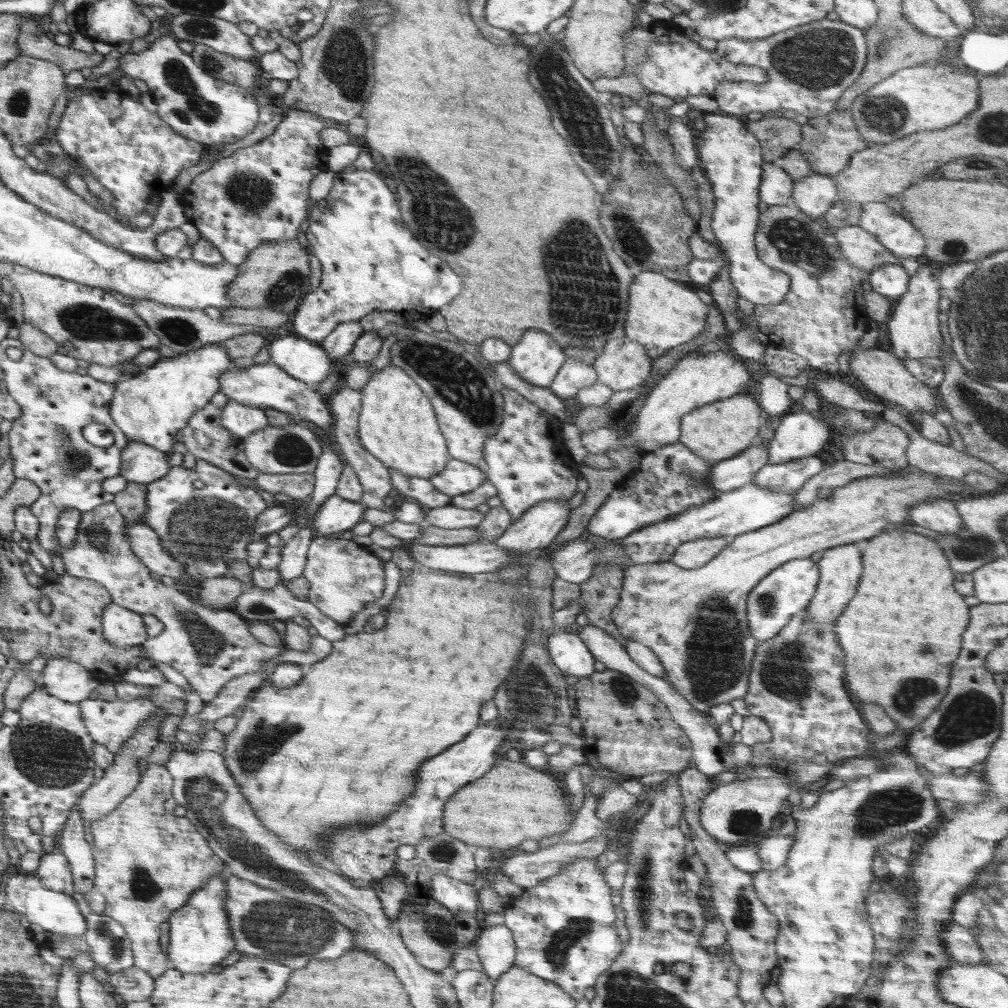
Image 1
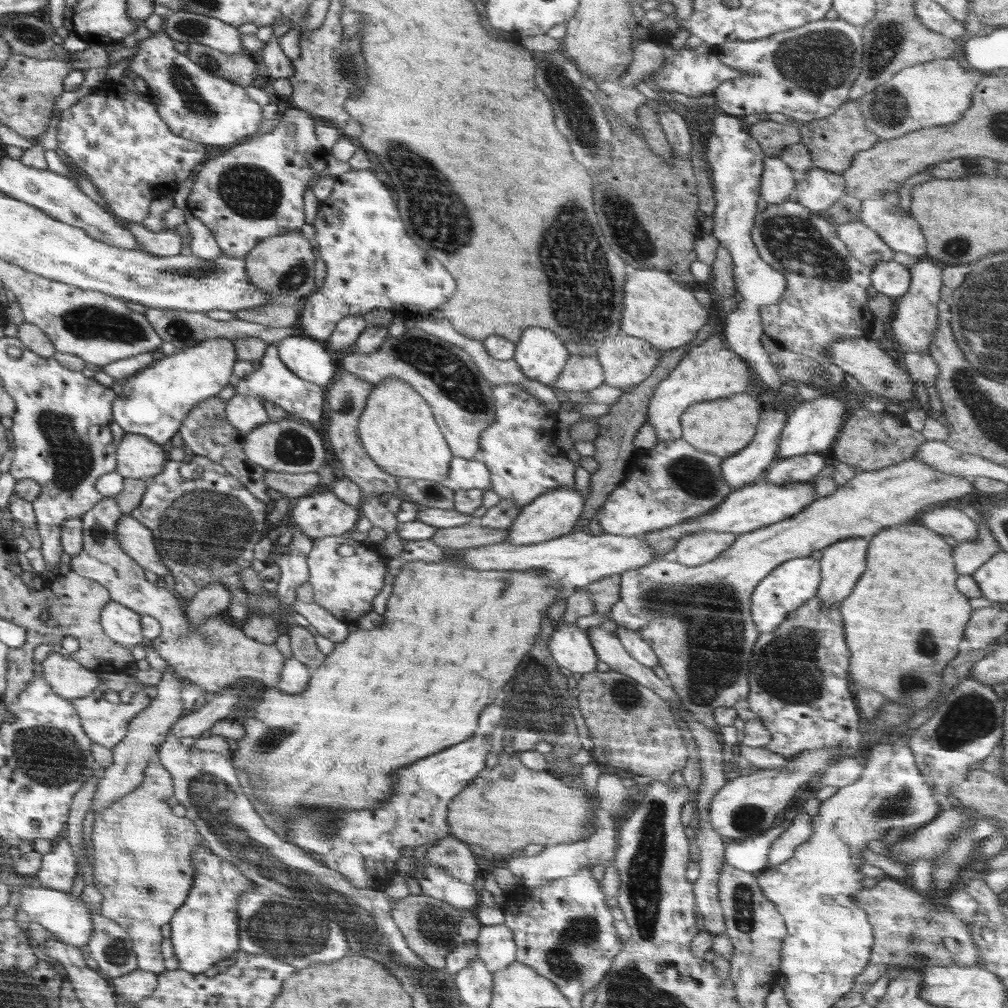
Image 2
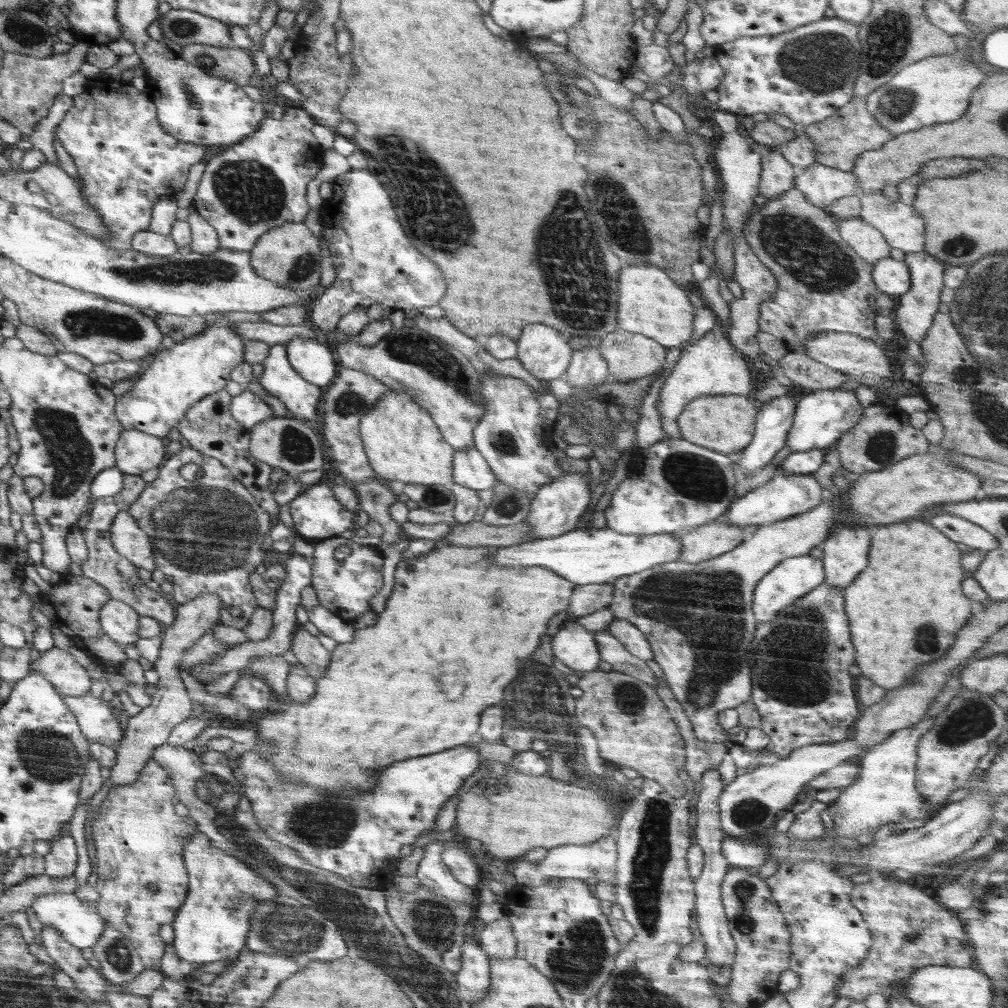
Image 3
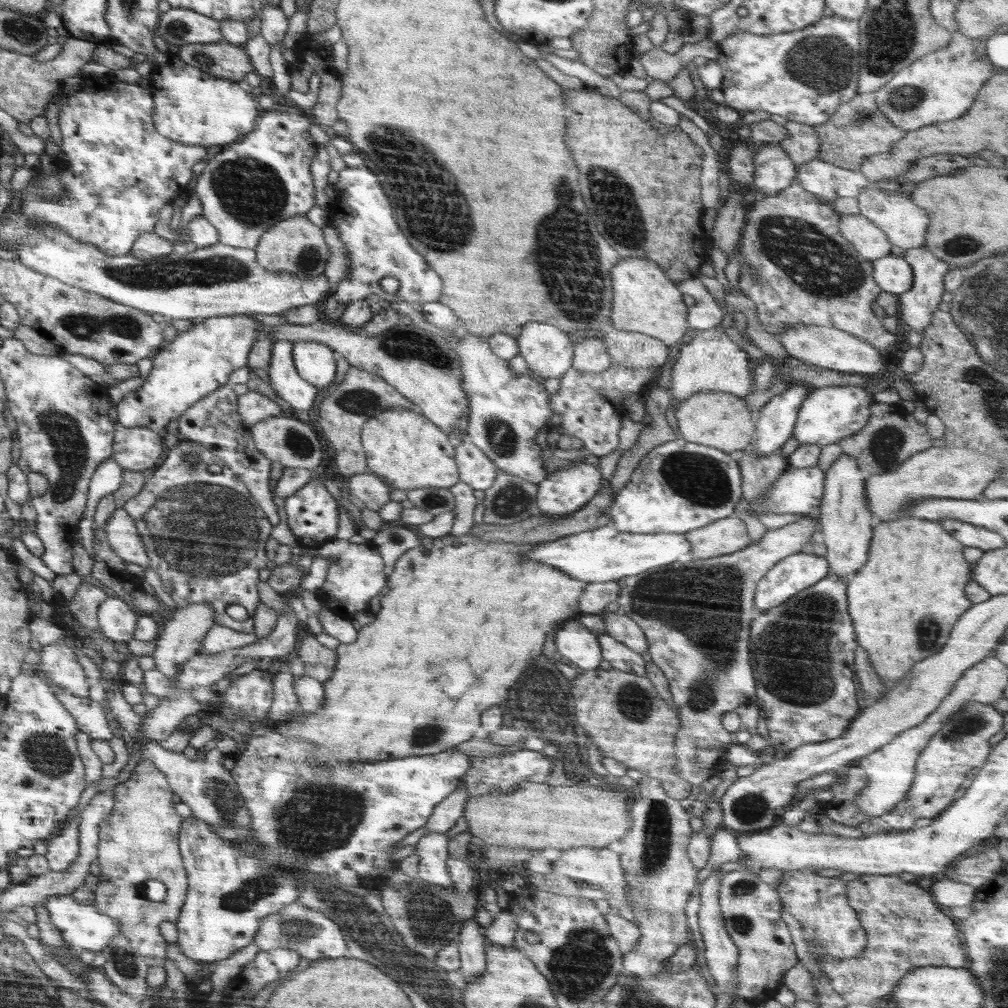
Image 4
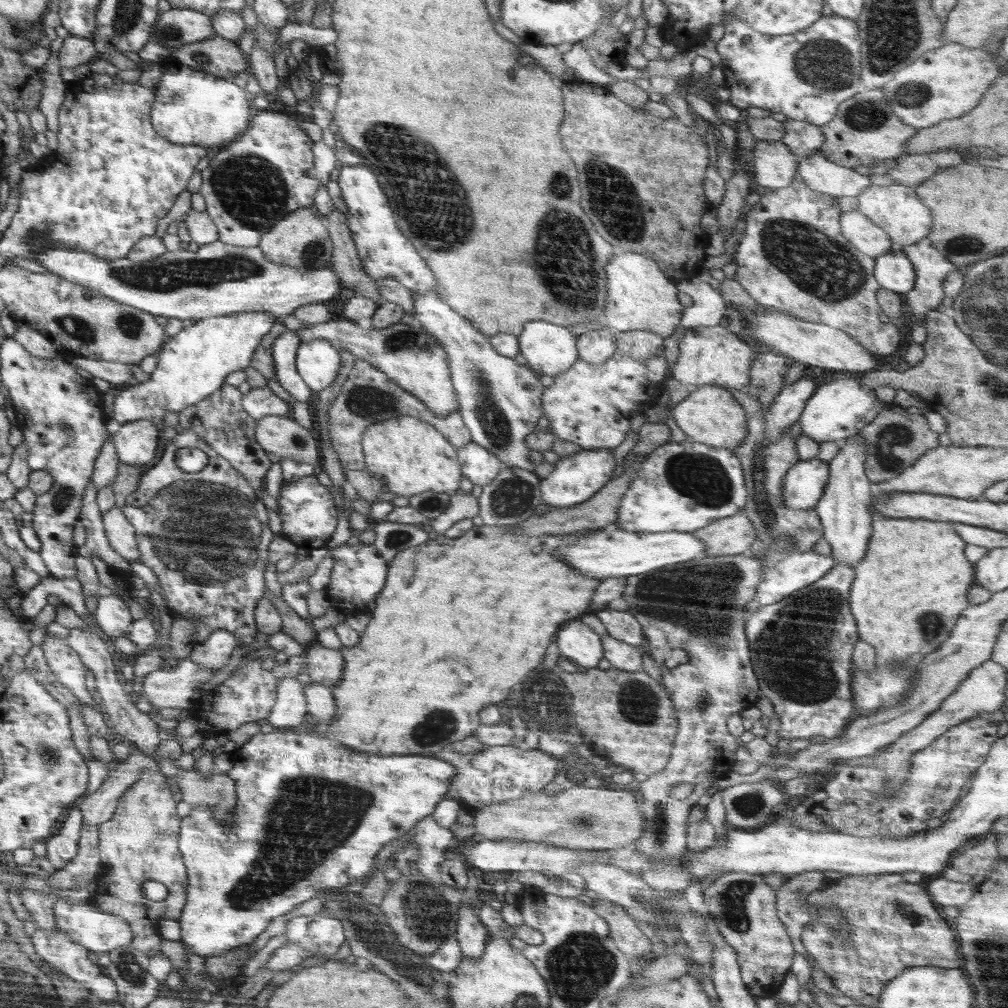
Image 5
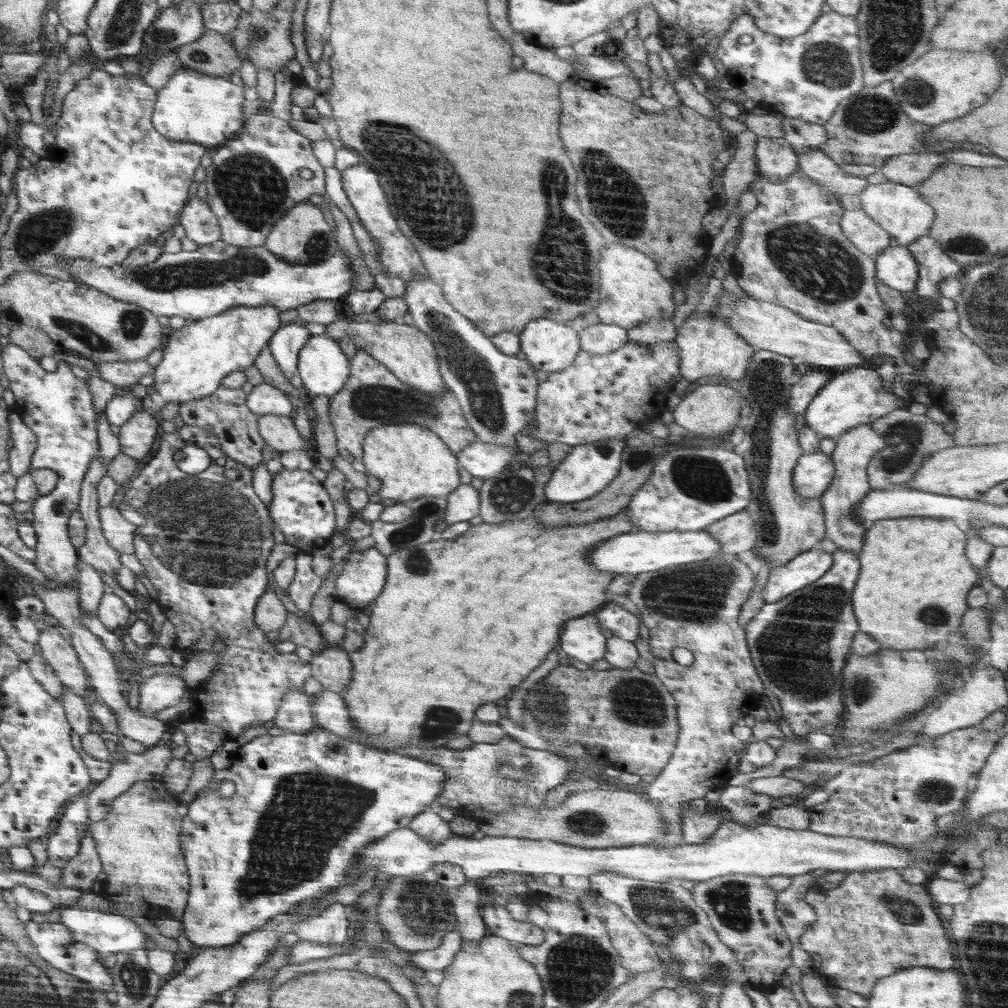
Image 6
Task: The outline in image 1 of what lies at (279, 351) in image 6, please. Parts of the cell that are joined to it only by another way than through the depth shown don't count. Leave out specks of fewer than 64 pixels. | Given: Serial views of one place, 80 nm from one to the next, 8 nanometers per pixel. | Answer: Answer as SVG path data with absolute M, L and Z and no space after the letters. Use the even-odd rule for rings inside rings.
M273 362L255 364L248 369L236 369L231 366L230 369L226 370L226 373L220 375L218 381L218 392L223 393L228 397L228 400L234 400L238 404L252 406L252 408L283 411L290 417L314 422L323 429L327 429L330 424L333 424L333 415L329 406L326 405L326 400L320 398L320 394L316 394L312 387L308 386L309 384L292 378Z

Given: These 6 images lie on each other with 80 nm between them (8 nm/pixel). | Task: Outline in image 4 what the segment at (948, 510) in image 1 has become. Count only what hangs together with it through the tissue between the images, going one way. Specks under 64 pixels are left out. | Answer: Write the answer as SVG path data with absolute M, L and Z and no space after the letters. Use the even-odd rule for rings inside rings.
M941 519L939 523L964 546L973 546L983 551L1006 547L1006 539L997 532L961 520Z

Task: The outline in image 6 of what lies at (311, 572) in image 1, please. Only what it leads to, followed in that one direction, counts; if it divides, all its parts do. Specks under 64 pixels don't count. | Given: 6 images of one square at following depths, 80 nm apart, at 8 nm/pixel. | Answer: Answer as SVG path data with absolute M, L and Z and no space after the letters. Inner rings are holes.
M370 547L367 550L350 551L344 558L341 566L341 573L336 578L335 594L336 599L346 603L352 609L363 609L371 606L373 600L382 592L387 579L387 559L376 548Z

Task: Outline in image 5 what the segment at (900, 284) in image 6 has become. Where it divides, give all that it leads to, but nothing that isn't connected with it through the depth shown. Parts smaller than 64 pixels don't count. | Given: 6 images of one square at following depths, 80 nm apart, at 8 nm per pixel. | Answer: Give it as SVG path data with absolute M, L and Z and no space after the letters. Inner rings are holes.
M890 250L875 258L873 275L880 287L906 294L915 285L916 271L903 251Z

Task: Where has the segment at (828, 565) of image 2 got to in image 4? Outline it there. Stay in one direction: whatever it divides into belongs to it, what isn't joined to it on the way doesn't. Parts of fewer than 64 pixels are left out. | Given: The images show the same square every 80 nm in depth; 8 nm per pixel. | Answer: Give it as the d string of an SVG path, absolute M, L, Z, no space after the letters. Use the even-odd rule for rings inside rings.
M842 456L828 468L824 479L823 497L817 509L818 530L824 534L826 557L833 575L850 578L868 560L873 535L874 516L867 503L866 476L858 468L852 456Z

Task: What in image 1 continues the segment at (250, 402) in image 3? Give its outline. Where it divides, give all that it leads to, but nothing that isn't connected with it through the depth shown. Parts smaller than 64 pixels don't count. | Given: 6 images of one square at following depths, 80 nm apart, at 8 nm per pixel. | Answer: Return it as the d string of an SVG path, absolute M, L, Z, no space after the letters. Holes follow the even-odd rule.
M231 399L221 411L221 423L226 431L241 439L269 425L264 409L244 406Z

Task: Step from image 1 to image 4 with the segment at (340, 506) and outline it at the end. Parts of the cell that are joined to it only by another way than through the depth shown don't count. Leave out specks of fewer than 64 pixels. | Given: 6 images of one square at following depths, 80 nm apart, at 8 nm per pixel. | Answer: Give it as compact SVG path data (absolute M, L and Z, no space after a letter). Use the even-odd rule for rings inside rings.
M311 479L302 488L284 499L284 508L288 515L289 531L302 547L317 550L320 545L334 538L338 530L338 507L336 499L330 495L324 482Z

